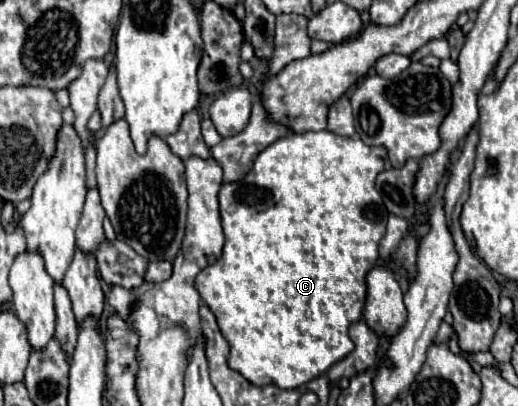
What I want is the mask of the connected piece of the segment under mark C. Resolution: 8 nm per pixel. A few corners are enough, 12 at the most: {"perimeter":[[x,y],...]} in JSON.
{"perimeter":[[288,134],[220,188],[194,288],[228,366],[344,360],[388,210],[382,148]]}

